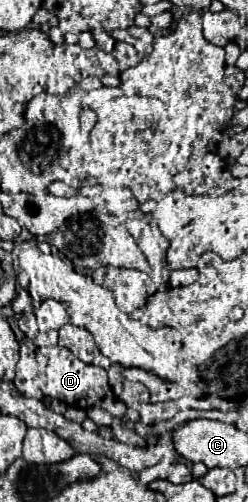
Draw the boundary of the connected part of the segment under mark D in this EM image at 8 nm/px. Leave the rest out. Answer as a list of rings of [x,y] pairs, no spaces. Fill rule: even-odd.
[[[61,346],[37,348],[35,362],[39,366],[39,390],[41,390],[43,398],[55,398],[55,400],[63,402],[65,406],[73,406],[73,408],[87,412],[87,408],[105,402],[109,396],[107,372],[103,368],[89,366],[89,364],[77,360],[67,348],[61,348]]]

